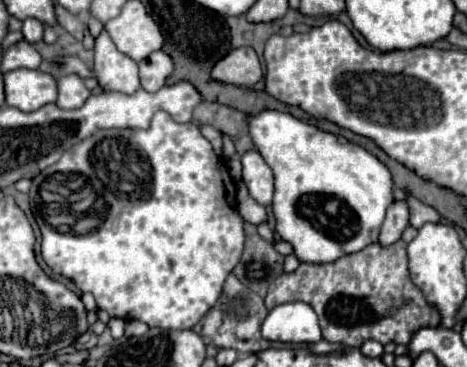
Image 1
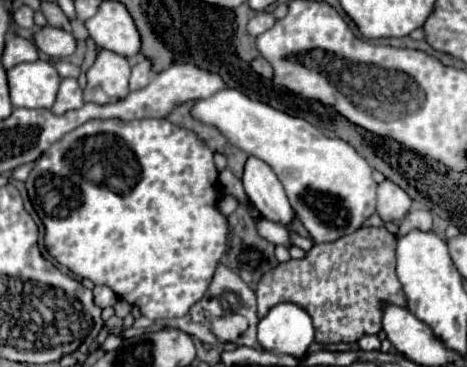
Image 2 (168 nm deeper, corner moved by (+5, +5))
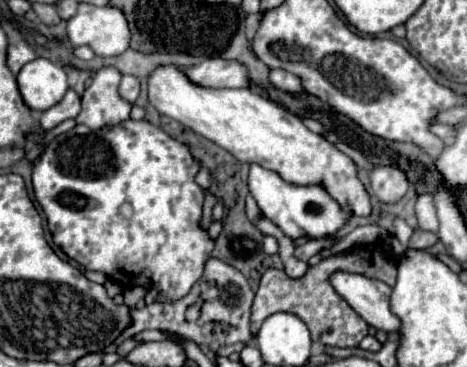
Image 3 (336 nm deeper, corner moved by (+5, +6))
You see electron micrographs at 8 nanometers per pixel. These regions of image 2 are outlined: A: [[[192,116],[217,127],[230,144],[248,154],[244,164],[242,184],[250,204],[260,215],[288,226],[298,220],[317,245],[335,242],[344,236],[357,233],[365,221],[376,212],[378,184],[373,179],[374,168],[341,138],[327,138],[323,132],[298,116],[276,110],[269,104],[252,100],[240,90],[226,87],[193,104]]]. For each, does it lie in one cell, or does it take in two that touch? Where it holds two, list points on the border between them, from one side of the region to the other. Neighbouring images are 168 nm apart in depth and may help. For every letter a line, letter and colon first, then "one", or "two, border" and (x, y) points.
A: two, border (248, 155), (254, 155), (262, 159), (276, 175), (296, 219)

